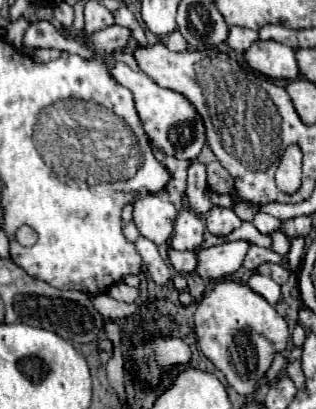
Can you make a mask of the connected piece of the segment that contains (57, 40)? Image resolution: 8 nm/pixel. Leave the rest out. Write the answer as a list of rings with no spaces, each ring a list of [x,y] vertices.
[[[34,21],[30,23],[26,35],[24,35],[24,45],[26,47],[54,47],[58,51],[68,51],[80,55],[83,59],[94,59],[95,53],[82,49],[76,41],[64,39],[54,25],[46,25],[46,21]]]

